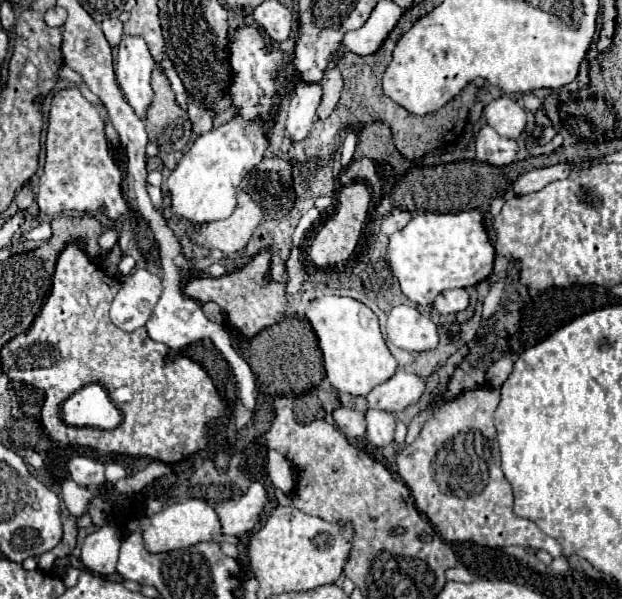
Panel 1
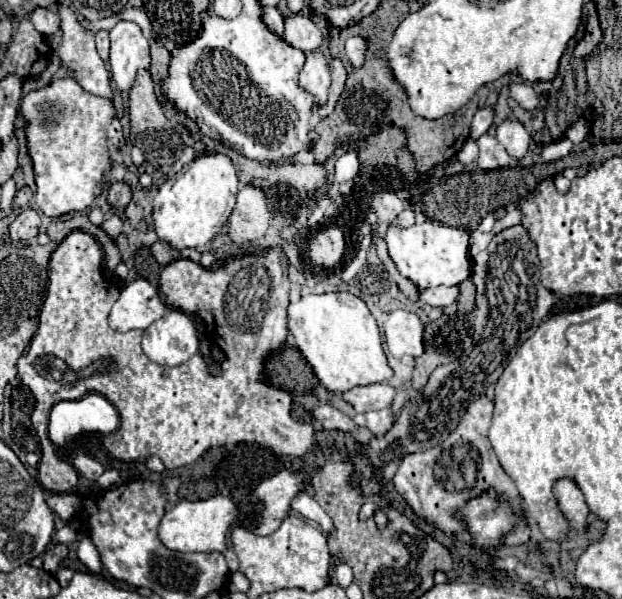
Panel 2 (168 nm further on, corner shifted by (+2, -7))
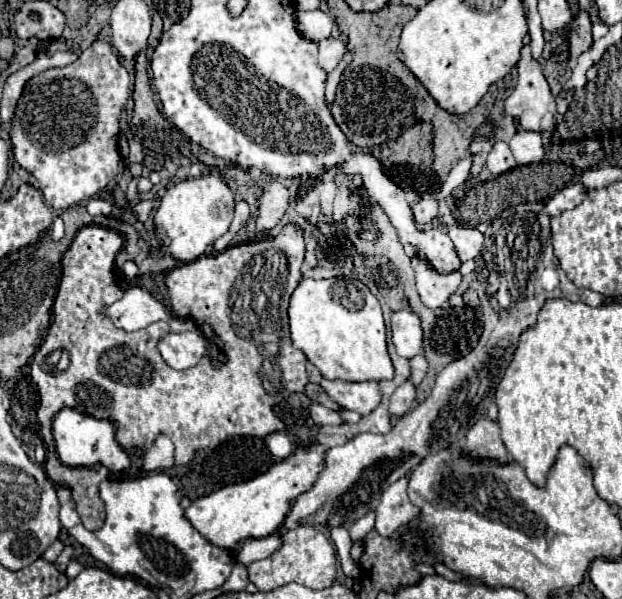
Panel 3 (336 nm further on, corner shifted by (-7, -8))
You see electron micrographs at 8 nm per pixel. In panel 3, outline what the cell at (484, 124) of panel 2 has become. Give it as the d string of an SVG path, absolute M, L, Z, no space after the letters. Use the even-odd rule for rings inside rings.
M530 34L524 36L524 46L522 46L522 56L518 60L518 82L514 86L514 92L506 98L504 104L504 114L522 118L528 116L528 130L532 132L552 132L556 126L556 98L550 92L550 86L542 74L540 62L534 60L532 50L530 50Z

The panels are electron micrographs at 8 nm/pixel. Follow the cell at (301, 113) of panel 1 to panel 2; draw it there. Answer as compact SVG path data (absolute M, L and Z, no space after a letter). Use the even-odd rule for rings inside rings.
M321 53L309 55L299 75L299 87L303 91L309 91L309 95L313 95L315 99L313 111L317 111L327 103L329 85L331 85L331 77L329 77L329 65L325 57Z

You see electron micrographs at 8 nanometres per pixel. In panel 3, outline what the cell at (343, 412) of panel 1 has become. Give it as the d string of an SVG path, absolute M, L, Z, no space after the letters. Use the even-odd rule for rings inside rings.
M310 404L310 418L314 420L314 424L318 424L318 426L324 426L324 424L330 424L330 426L338 426L338 424L342 424L342 418L334 412L334 410L328 410L328 408L324 408L324 406L320 406L320 404Z

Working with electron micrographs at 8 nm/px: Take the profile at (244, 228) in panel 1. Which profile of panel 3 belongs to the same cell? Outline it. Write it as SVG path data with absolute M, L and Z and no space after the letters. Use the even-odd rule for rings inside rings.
M272 180L264 188L264 196L262 196L260 208L258 208L256 228L260 232L272 230L284 216L284 212L288 208L288 200L290 200L290 190L284 184L280 184L278 180Z

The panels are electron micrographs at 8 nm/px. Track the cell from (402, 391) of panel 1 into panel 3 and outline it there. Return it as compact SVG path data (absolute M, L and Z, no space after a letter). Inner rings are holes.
M324 378L320 386L338 406L354 410L362 416L370 414L380 404L378 382L344 382Z

